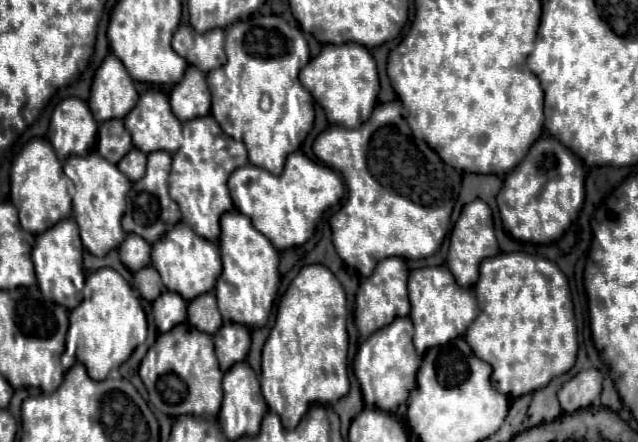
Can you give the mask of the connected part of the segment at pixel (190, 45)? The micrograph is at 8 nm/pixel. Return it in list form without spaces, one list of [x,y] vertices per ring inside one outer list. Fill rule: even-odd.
[[[179,25],[173,35],[173,49],[187,59],[189,65],[199,67],[203,73],[225,65],[225,49],[223,49],[225,33],[221,29],[213,29],[211,33],[195,33],[191,25]]]

